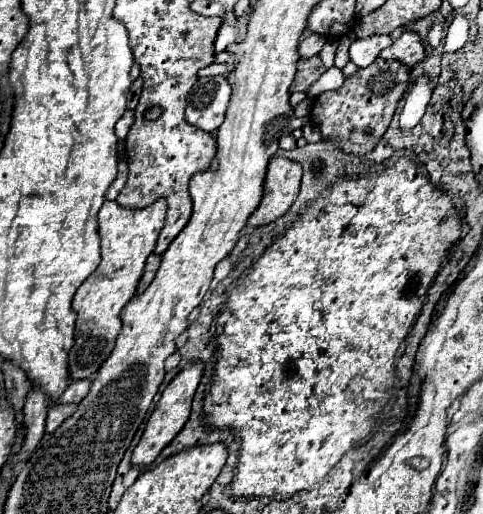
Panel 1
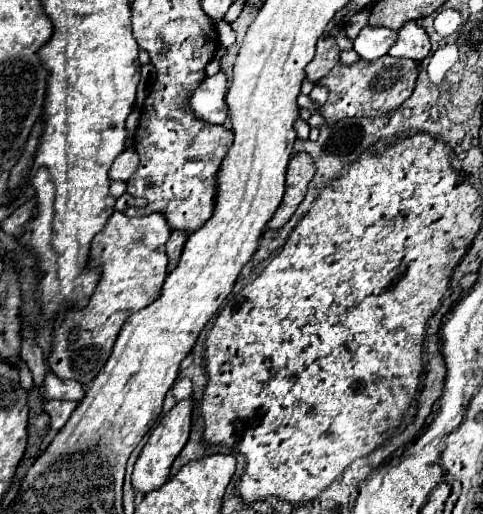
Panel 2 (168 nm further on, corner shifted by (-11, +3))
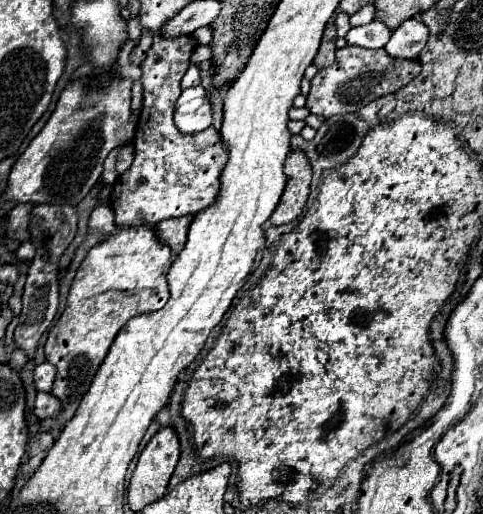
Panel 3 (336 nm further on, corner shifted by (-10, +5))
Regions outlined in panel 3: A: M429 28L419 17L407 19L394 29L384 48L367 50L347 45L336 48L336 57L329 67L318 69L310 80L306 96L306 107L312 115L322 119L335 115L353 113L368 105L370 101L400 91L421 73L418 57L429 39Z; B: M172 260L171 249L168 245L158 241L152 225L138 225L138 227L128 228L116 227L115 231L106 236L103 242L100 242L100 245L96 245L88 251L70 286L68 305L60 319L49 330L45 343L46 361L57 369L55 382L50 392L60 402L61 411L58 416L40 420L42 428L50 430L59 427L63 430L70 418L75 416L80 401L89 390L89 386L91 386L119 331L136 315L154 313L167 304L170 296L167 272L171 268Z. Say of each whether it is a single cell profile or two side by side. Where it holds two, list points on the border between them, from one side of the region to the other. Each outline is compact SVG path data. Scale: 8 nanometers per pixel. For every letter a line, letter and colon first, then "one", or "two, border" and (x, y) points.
A: two, border (384, 48), (394, 58), (414, 58), (417, 60)
B: one

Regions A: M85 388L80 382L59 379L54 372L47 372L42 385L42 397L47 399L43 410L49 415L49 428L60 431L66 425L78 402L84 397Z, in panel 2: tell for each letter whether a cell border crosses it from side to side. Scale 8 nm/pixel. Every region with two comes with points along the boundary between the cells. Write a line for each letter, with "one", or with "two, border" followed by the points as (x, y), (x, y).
A: two, border (47, 400), (71, 399), (77, 402)

